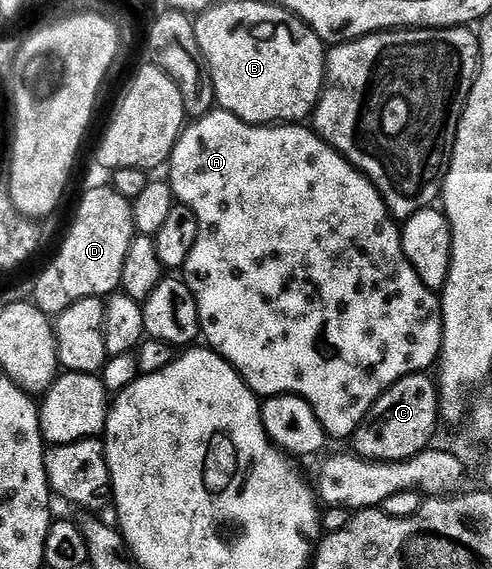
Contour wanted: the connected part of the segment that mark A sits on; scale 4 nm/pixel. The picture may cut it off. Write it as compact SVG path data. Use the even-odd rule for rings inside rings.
M215 108L211 110L209 114L201 115L197 120L191 121L189 125L183 129L182 135L179 136L178 142L174 145L174 153L170 155L168 163L170 175L168 175L168 181L170 183L170 189L174 191L175 199L177 199L181 205L190 206L192 212L196 212L198 235L196 236L196 244L192 244L192 252L188 256L184 267L184 281L188 284L188 288L196 300L196 308L200 312L200 334L204 342L206 338L205 345L213 350L214 353L219 354L220 357L225 358L228 365L233 366L237 374L243 378L247 386L249 386L255 394L261 396L263 399L275 398L277 394L297 394L299 398L310 403L310 407L316 412L320 424L325 428L327 435L329 435L331 439L349 439L357 432L358 425L366 419L366 413L372 408L372 404L376 404L376 400L389 386L396 384L400 379L409 374L420 374L429 371L431 367L437 363L438 355L442 352L442 303L439 295L435 293L435 291L429 290L420 280L420 276L416 276L412 264L404 256L402 231L399 223L392 217L385 200L382 199L381 192L371 184L369 178L367 178L357 166L353 166L347 158L343 158L342 155L339 154L333 146L327 144L318 133L310 128L305 130L304 127L305 125L302 124L267 124L265 126L253 126L250 122L240 120L236 115L228 113L227 110Z

